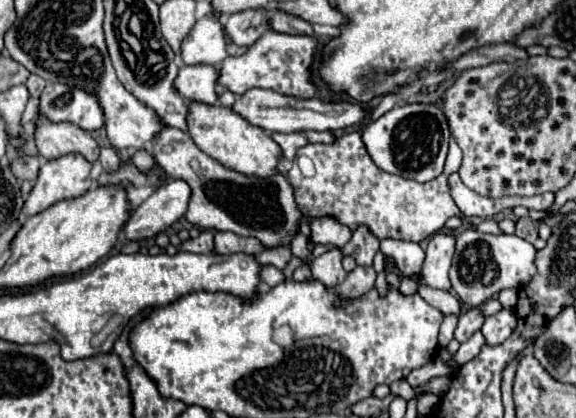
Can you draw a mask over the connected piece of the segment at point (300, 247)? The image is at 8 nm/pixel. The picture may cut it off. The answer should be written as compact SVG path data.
M298 233L296 237L294 237L294 241L292 241L292 253L294 253L294 257L298 257L298 259L302 259L304 261L304 265L310 265L312 263L312 255L310 255L310 251L308 251L308 239L302 235L302 233Z

